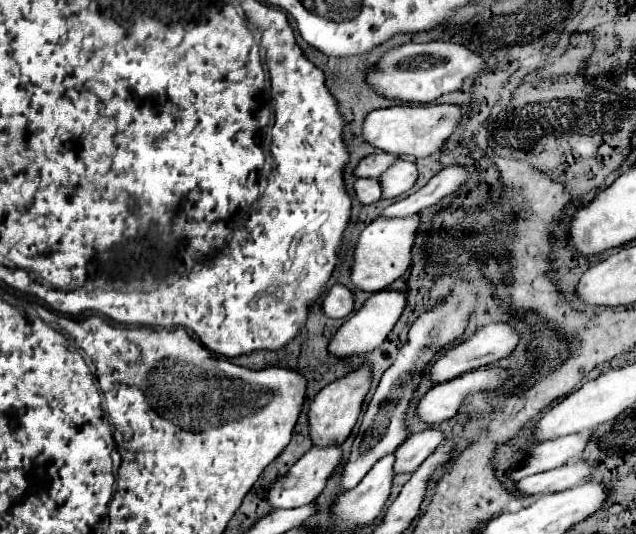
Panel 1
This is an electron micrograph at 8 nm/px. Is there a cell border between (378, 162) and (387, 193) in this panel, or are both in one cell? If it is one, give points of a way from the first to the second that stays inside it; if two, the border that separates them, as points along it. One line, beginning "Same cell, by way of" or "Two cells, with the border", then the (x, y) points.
Two cells, with the border (378, 179), (380, 177), (380, 174), (384, 173), (392, 165), (392, 162), (395, 162), (399, 157)

